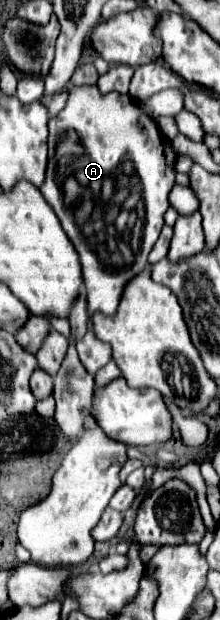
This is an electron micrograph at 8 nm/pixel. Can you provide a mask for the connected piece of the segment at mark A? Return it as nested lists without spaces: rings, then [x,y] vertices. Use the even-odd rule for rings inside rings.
[[[92,85],[92,87],[70,87],[70,97],[68,97],[68,103],[66,107],[54,117],[48,121],[48,129],[50,129],[50,137],[48,137],[48,171],[46,171],[46,181],[44,185],[40,187],[44,199],[52,205],[54,213],[58,215],[60,223],[62,223],[62,229],[66,231],[66,235],[70,237],[72,245],[76,247],[78,255],[80,255],[80,263],[82,263],[82,273],[84,273],[84,285],[86,285],[86,301],[88,301],[88,317],[92,317],[94,313],[102,313],[102,315],[114,315],[116,309],[118,309],[118,303],[120,303],[120,297],[124,293],[124,287],[126,283],[136,277],[148,263],[148,253],[152,251],[158,235],[160,235],[160,229],[164,225],[164,213],[166,209],[170,207],[168,203],[168,195],[170,195],[170,189],[174,187],[176,183],[176,151],[172,147],[172,141],[170,139],[164,139],[162,133],[158,131],[158,125],[154,119],[150,119],[146,113],[140,111],[140,107],[132,101],[130,95],[122,95],[122,93],[108,93],[108,95],[100,95],[98,87]],[[70,141],[74,141],[78,145],[76,147],[70,147]]]

